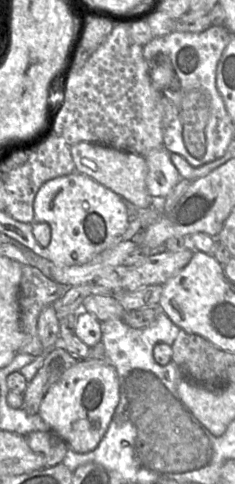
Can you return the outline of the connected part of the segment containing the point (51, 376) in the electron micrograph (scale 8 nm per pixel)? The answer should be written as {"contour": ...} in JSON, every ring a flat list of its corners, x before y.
{"contour":[[56,347,49,352,35,376,28,383,23,395,22,409,29,415,38,413,40,403,47,391,69,368,79,360,62,347]]}

